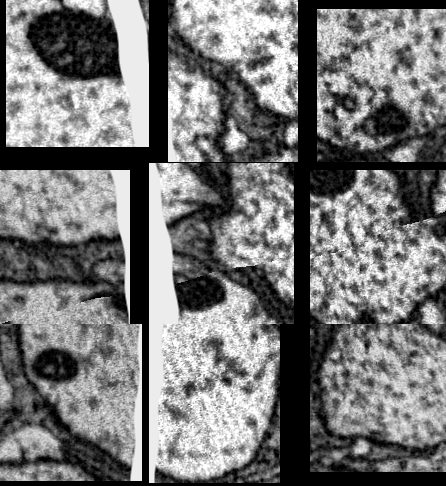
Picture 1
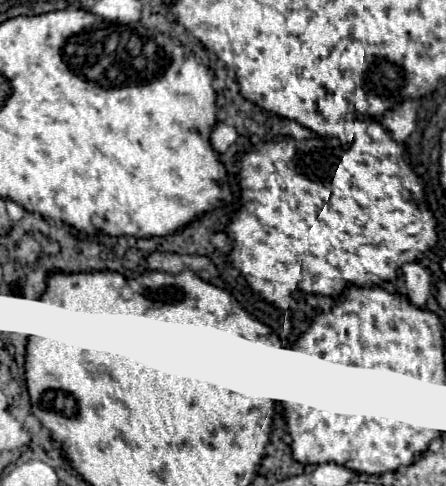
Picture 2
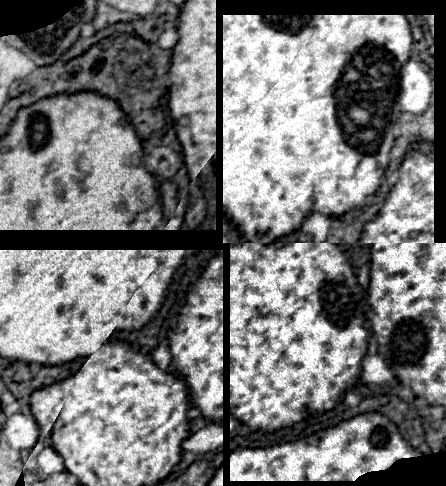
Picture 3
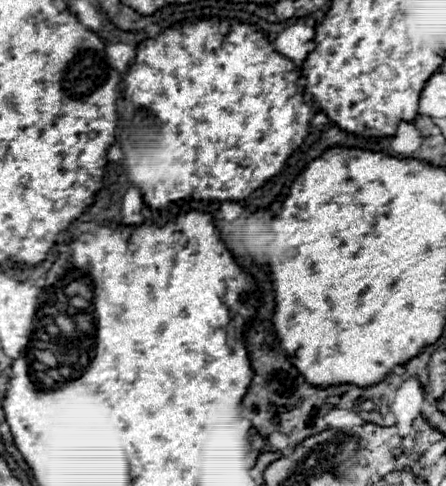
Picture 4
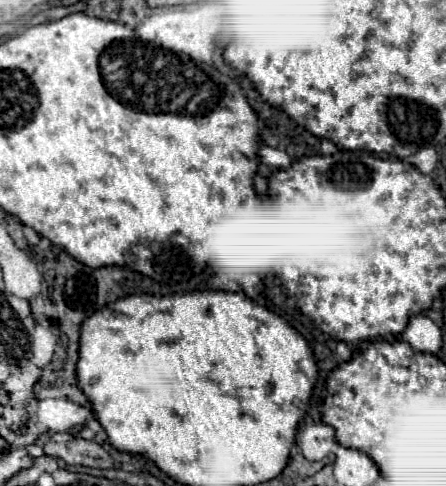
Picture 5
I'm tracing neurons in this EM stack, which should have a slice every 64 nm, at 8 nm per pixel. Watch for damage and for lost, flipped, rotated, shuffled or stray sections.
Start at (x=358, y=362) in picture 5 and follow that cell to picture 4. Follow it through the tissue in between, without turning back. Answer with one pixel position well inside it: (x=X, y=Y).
(x=374, y=52)

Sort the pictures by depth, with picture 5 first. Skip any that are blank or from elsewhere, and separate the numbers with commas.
5, 4, 3, 2, 1

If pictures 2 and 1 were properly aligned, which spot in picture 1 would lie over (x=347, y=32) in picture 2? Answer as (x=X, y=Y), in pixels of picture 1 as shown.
(x=363, y=47)

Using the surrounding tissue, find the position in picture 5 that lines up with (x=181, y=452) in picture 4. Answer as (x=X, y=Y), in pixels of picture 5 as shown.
(x=18, y=183)

